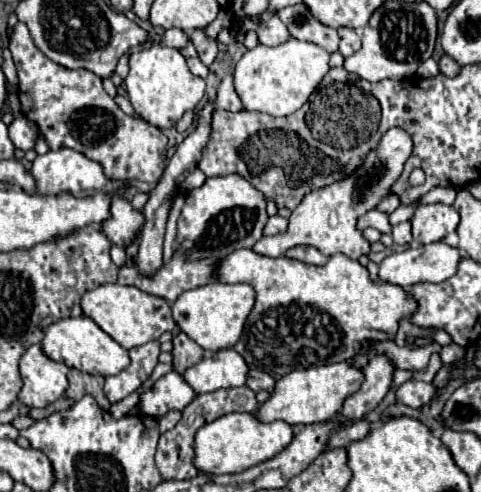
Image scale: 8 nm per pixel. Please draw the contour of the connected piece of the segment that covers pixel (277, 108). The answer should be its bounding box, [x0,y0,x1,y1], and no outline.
[234,38,330,116]

